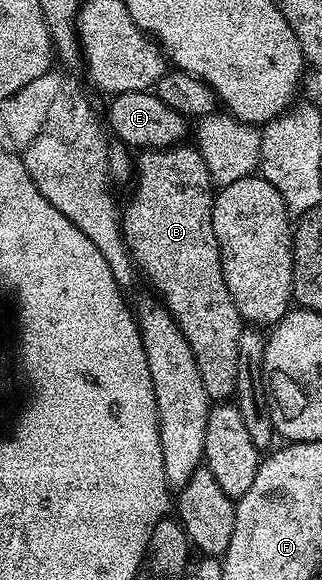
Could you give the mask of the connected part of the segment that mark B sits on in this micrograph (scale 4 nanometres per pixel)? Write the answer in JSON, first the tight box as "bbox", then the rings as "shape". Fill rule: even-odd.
{"bbox":[121,144,245,400],"shape":[[[180,144],[177,146],[168,146],[166,150],[144,149],[140,158],[136,157],[133,162],[135,191],[131,194],[131,199],[127,202],[127,207],[121,210],[121,229],[123,231],[123,241],[127,247],[127,253],[131,255],[131,261],[141,271],[145,277],[151,281],[151,286],[156,290],[154,293],[161,299],[162,305],[167,307],[171,313],[171,318],[179,325],[193,356],[197,360],[197,368],[201,372],[201,384],[205,384],[205,392],[208,399],[227,400],[234,395],[235,385],[237,384],[237,368],[241,361],[239,355],[239,341],[243,338],[243,329],[245,323],[243,317],[237,312],[233,304],[233,296],[229,296],[229,288],[225,284],[223,275],[223,265],[219,255],[219,245],[213,236],[213,216],[211,215],[211,203],[213,201],[213,185],[211,183],[210,172],[207,170],[208,159],[194,145]]]}

